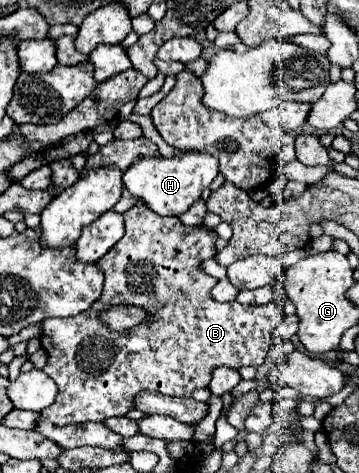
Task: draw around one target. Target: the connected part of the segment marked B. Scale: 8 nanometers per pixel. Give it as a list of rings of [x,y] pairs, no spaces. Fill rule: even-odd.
[[[134,206],[130,208],[126,214],[124,214],[124,220],[126,220],[126,234],[114,244],[114,248],[102,256],[96,264],[98,268],[104,272],[104,292],[100,296],[98,302],[92,304],[90,310],[78,314],[78,316],[72,316],[72,318],[48,318],[42,322],[42,336],[40,336],[40,344],[42,348],[46,350],[48,354],[48,364],[44,366],[44,372],[56,382],[58,386],[58,396],[54,400],[54,404],[50,404],[48,408],[44,408],[42,416],[52,420],[52,424],[56,426],[66,426],[66,424],[82,424],[82,422],[102,422],[106,418],[112,418],[112,416],[126,416],[132,408],[134,408],[134,398],[138,396],[138,392],[142,390],[154,390],[154,392],[160,392],[164,396],[172,396],[172,398],[186,398],[190,396],[194,390],[198,388],[206,388],[210,384],[210,378],[212,378],[212,370],[216,366],[228,366],[228,368],[240,368],[240,366],[260,366],[266,358],[266,354],[270,352],[272,348],[272,330],[278,326],[278,322],[282,320],[282,306],[278,306],[274,300],[264,304],[264,306],[242,306],[238,302],[228,302],[228,304],[220,304],[216,302],[212,296],[210,296],[210,290],[216,286],[216,278],[208,276],[204,270],[200,270],[200,262],[214,256],[214,240],[216,240],[216,232],[208,232],[206,228],[188,228],[184,226],[178,218],[164,218],[164,216],[156,216],[156,212],[148,210],[148,208],[142,208],[142,206]],[[128,300],[132,300],[134,306],[140,306],[142,310],[146,310],[146,314],[150,316],[148,322],[140,324],[140,326],[134,326],[130,330],[124,330],[124,332],[116,332],[116,330],[110,330],[108,326],[104,326],[104,322],[100,320],[100,312],[108,310],[110,306],[128,306]]]

